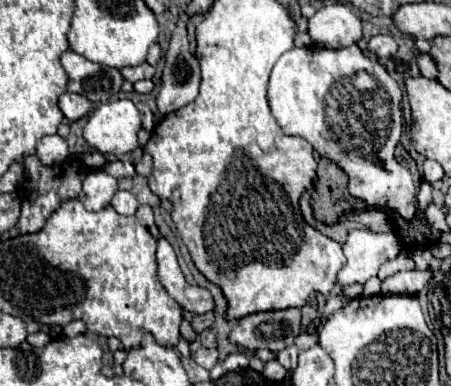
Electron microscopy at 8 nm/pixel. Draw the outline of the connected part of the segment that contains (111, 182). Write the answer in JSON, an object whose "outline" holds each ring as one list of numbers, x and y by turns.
{"outline":[[94,171,84,179,78,199,88,211,100,211,106,205,110,205,110,199,116,191,118,181,112,175,108,175,106,171]]}

